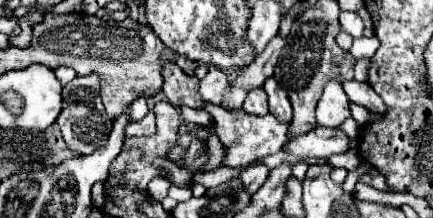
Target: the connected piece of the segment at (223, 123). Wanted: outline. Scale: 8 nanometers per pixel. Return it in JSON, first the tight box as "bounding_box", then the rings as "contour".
{"bounding_box":[207,105,289,169],"contour":[[[207,105],[207,111],[213,115],[215,125],[211,127],[213,133],[221,139],[223,147],[225,147],[225,157],[223,157],[223,165],[237,169],[237,167],[245,167],[249,163],[253,163],[255,159],[273,155],[277,151],[281,151],[281,145],[287,139],[287,129],[289,123],[279,123],[273,115],[265,115],[265,117],[257,117],[257,115],[249,115],[243,109],[225,109],[219,105]]]}

